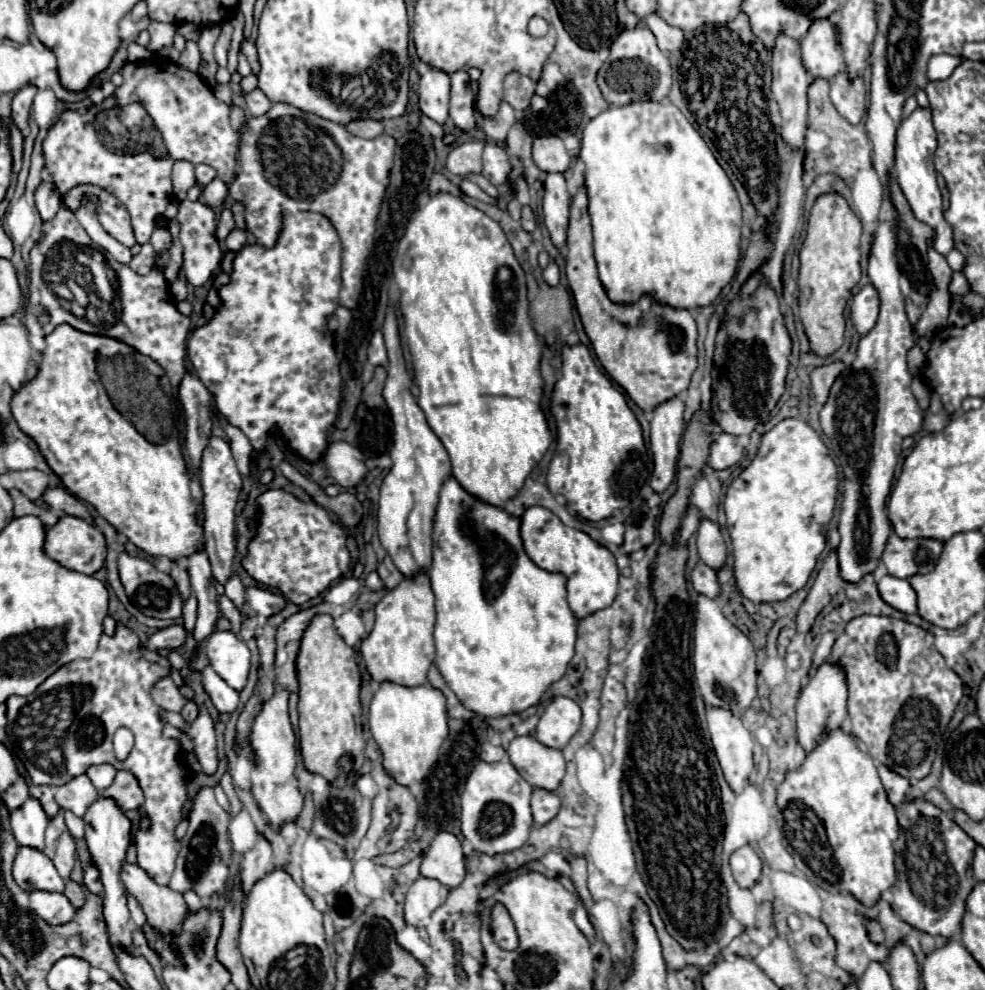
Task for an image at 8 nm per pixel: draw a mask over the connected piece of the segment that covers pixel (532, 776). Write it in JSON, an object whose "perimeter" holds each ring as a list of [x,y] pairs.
{"perimeter":[[[533,736],[515,738],[507,748],[515,770],[533,786],[543,790],[557,790],[565,776],[565,758],[561,750],[539,744]]]}

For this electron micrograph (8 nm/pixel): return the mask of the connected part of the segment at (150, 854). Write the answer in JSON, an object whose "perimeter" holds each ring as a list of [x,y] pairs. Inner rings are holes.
{"perimeter":[[[117,622],[117,630],[113,636],[103,634],[99,640],[99,648],[95,656],[87,660],[73,660],[71,664],[65,664],[59,668],[59,672],[51,674],[31,696],[11,696],[7,706],[7,734],[11,752],[17,754],[17,758],[23,762],[27,774],[31,776],[33,784],[49,784],[59,786],[67,784],[67,780],[81,776],[87,772],[93,764],[111,764],[117,770],[129,770],[141,790],[143,790],[143,804],[139,806],[141,816],[147,816],[151,820],[149,830],[137,830],[135,832],[135,848],[137,848],[137,864],[157,882],[167,884],[173,868],[175,858],[179,854],[179,840],[175,838],[175,826],[183,820],[183,802],[187,800],[187,778],[189,770],[185,770],[179,762],[179,740],[175,738],[163,738],[163,720],[161,720],[161,708],[151,698],[151,688],[167,676],[169,670],[161,664],[149,662],[141,656],[141,642],[133,630],[129,630],[123,622]],[[127,726],[135,736],[135,746],[131,750],[131,756],[125,762],[119,762],[113,752],[113,734],[117,728]]]}

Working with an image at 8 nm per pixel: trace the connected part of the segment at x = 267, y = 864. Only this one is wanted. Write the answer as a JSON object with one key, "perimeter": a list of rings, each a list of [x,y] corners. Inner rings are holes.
{"perimeter":[[[259,834],[255,848],[243,854],[243,864],[241,864],[241,890],[243,890],[245,896],[255,886],[255,880],[261,880],[271,870],[271,866],[273,866],[271,844]]]}

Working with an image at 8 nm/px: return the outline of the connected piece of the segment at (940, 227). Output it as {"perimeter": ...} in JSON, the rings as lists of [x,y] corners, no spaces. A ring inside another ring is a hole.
{"perimeter":[[[917,108],[909,118],[903,120],[903,124],[897,130],[897,146],[895,146],[895,170],[897,182],[911,204],[911,210],[917,220],[929,224],[937,232],[935,250],[937,252],[949,252],[953,248],[953,230],[943,218],[943,204],[941,204],[941,192],[937,186],[937,172],[933,166],[933,154],[937,148],[937,134],[931,122],[931,110]]]}

